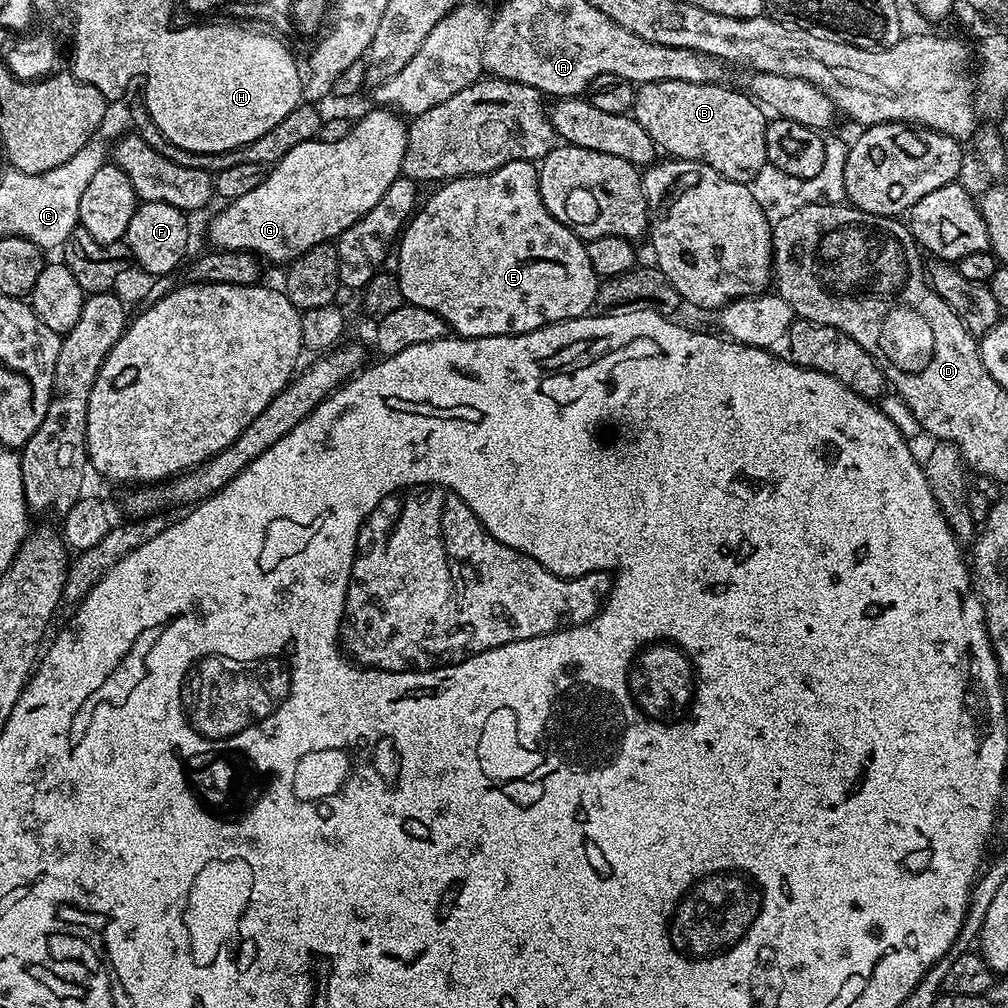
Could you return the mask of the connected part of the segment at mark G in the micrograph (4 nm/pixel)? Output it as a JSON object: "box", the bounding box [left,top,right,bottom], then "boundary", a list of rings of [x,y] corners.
{"box":[209,106,408,266],"boundary":[[[383,106],[373,109],[349,127],[346,138],[338,142],[326,142],[319,138],[302,142],[302,146],[294,146],[286,158],[271,165],[264,180],[258,182],[254,190],[231,201],[209,222],[211,247],[225,252],[251,254],[261,261],[269,260],[272,264],[284,266],[314,246],[335,241],[347,228],[354,226],[354,222],[361,220],[378,203],[378,198],[390,190],[390,182],[402,175],[400,167],[406,154],[408,124],[395,111]]]}

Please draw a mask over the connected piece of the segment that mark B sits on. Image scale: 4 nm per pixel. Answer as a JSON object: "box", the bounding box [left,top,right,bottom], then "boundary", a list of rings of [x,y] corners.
{"box":[631,82,769,185],"boundary":[[[650,82],[636,88],[631,115],[654,138],[661,153],[678,160],[697,160],[739,184],[749,185],[755,175],[768,163],[766,154],[766,126],[769,117],[765,109],[747,91],[735,92],[723,83]]]}

